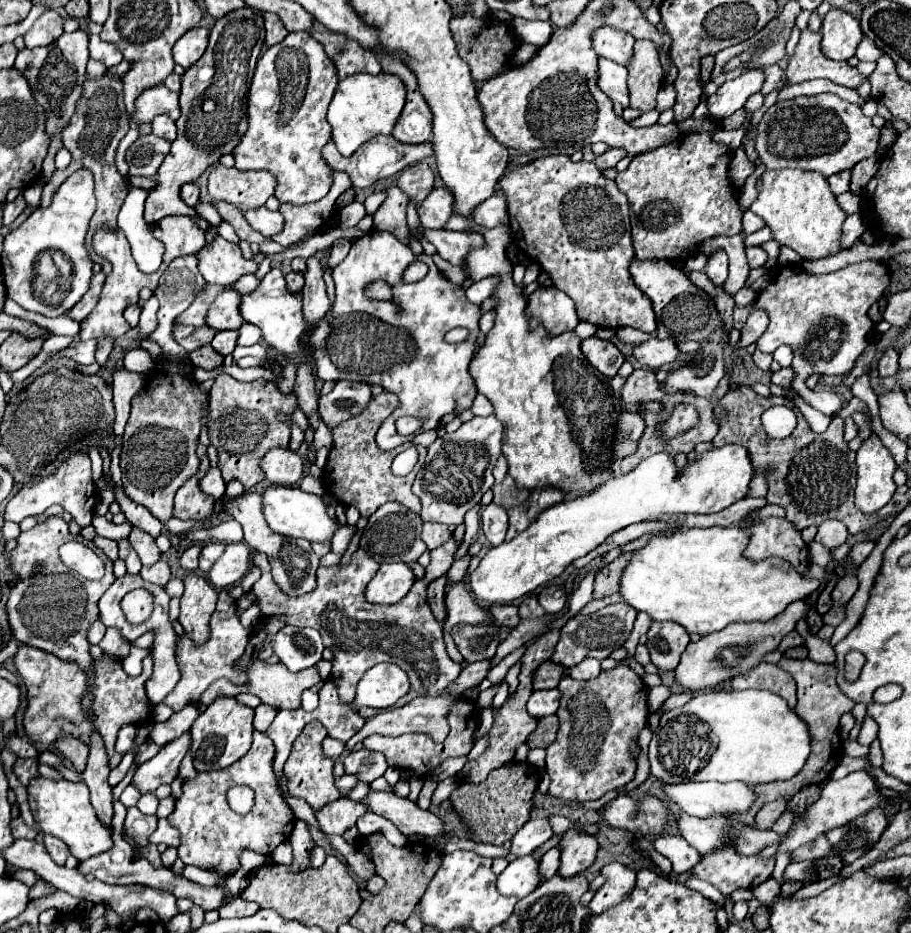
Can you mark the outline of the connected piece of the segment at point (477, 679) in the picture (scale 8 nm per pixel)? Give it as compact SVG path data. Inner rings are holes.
M477 661L477 663L467 665L467 667L459 673L459 677L455 679L455 683L453 683L447 691L461 695L465 689L477 687L477 685L483 681L483 677L487 677L489 669L491 669L491 661Z

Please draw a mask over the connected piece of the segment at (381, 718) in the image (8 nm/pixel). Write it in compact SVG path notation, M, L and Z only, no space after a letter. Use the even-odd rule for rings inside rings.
M417 697L413 699L411 703L403 705L401 709L389 709L385 713L379 713L375 717L369 717L363 725L361 731L357 731L347 743L345 747L351 751L355 747L355 743L363 741L365 737L377 733L377 735L405 735L405 733L427 733L433 737L435 743L441 743L445 741L447 733L449 733L449 725L445 721L445 715L449 713L451 709L451 701L449 697Z

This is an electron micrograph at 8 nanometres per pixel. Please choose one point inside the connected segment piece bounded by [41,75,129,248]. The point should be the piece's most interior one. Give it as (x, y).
(100, 121)

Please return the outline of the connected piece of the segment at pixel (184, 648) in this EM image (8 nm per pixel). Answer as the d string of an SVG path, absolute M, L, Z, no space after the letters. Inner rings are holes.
M229 589L219 591L219 601L217 601L217 609L211 615L211 637L203 643L203 645L195 645L195 641L191 641L187 637L187 633L183 633L177 643L175 643L175 659L181 671L181 681L179 685L163 699L165 705L169 705L173 711L181 711L185 705L189 703L197 703L203 695L203 691L217 679L225 677L235 685L245 685L247 683L247 675L239 673L233 669L233 661L237 661L243 651L245 645L249 643L249 631L245 631L239 623L239 617L235 615L235 599L229 595Z

